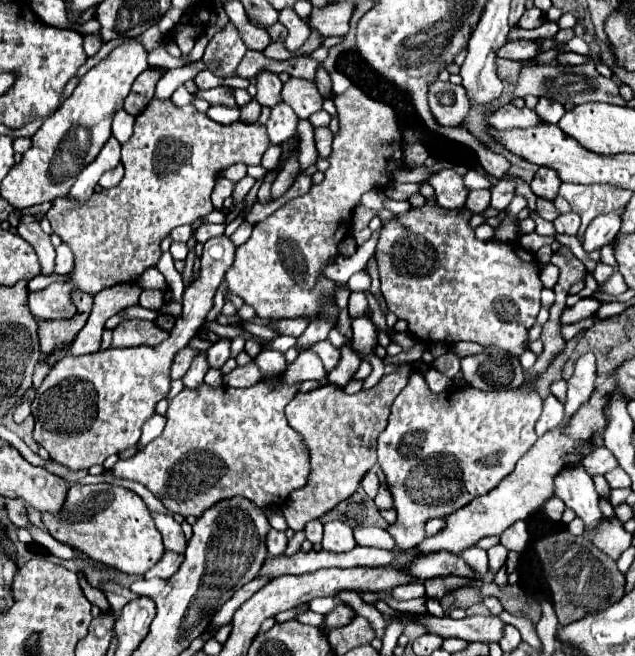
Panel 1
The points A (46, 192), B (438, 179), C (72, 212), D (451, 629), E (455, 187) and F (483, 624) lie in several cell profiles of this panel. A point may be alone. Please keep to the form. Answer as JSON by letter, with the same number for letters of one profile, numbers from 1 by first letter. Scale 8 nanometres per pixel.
{"A":1,"B":2,"C":3,"D":4,"E":2,"F":4}

